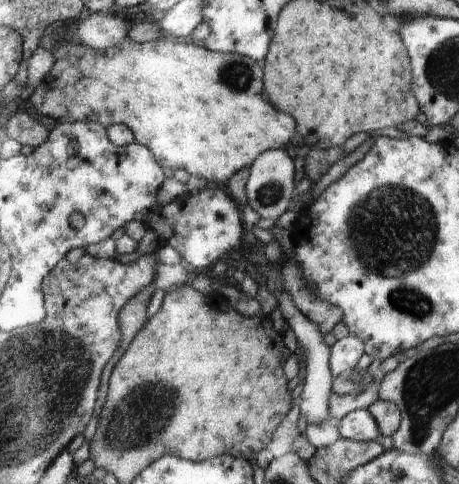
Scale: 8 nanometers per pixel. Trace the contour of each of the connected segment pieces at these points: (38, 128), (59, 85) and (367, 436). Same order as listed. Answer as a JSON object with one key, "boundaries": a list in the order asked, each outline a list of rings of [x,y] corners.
{"boundaries":[[[[20,112],[10,120],[8,132],[12,138],[20,140],[22,144],[30,146],[42,146],[50,138],[51,130],[46,128],[42,122],[38,122],[36,114]]],[[[164,36],[144,44],[128,38],[118,48],[110,48],[110,50],[96,50],[96,48],[90,48],[86,44],[78,44],[78,42],[58,43],[54,48],[54,54],[57,59],[56,66],[46,76],[46,84],[36,90],[36,94],[32,98],[32,102],[36,104],[36,106],[32,106],[34,110],[38,108],[44,116],[50,116],[56,120],[66,120],[66,122],[84,122],[84,120],[100,122],[108,130],[116,124],[126,124],[135,133],[137,143],[148,146],[162,167],[170,168],[174,172],[180,168],[185,169],[190,174],[205,179],[211,186],[228,183],[238,172],[246,169],[246,166],[250,168],[264,150],[286,148],[284,144],[290,142],[290,138],[294,136],[294,130],[296,130],[292,116],[274,110],[268,102],[264,102],[260,98],[260,94],[262,94],[262,68],[258,66],[258,62],[254,62],[252,58],[242,54],[222,53],[210,50],[201,42],[178,42],[174,38]]],[[[367,409],[349,412],[335,423],[339,435],[344,440],[369,442],[381,437],[377,422]]]]}

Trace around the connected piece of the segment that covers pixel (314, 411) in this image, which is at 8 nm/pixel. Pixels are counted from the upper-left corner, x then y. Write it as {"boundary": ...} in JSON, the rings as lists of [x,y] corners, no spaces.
{"boundary":[[[282,292],[282,296],[278,296],[278,302],[276,302],[284,320],[288,322],[288,326],[298,339],[298,345],[302,347],[303,354],[306,362],[306,377],[304,380],[303,390],[298,398],[298,405],[300,408],[300,418],[304,419],[306,424],[318,424],[318,422],[324,422],[326,418],[331,418],[329,400],[332,394],[332,382],[334,376],[330,371],[329,364],[329,347],[324,340],[324,334],[320,332],[320,328],[314,323],[308,320],[292,302],[290,294],[288,292]]]}

